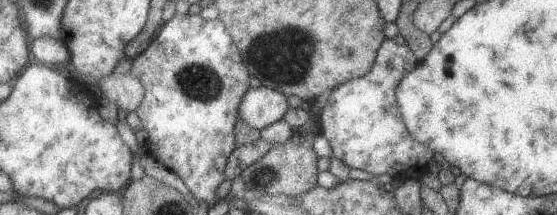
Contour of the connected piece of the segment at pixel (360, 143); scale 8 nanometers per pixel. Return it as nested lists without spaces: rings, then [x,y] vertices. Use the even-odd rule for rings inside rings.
[[[385,38],[377,53],[376,62],[363,77],[358,77],[337,86],[325,104],[318,125],[321,134],[332,147],[332,156],[342,160],[350,168],[366,170],[368,174],[389,174],[393,178],[404,179],[410,168],[426,168],[433,162],[433,152],[420,144],[406,128],[396,96],[396,89],[405,74],[414,70],[420,62],[412,49],[407,45],[400,46],[394,39]]]

